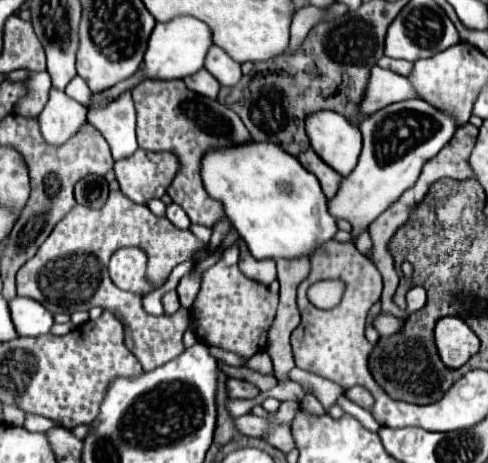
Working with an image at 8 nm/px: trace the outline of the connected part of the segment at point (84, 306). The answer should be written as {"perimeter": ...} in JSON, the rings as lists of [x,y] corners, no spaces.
{"perimeter":[[[120,189],[112,191],[104,207],[90,209],[84,205],[74,205],[72,211],[54,227],[50,237],[42,243],[36,257],[32,257],[16,275],[18,295],[30,297],[42,303],[52,313],[74,313],[90,311],[90,305],[98,305],[116,315],[124,325],[124,343],[140,359],[142,367],[154,369],[184,351],[182,335],[190,325],[188,311],[176,311],[174,315],[164,315],[168,319],[158,319],[144,311],[144,295],[118,289],[108,277],[110,255],[120,247],[138,247],[148,255],[146,277],[152,289],[162,287],[172,269],[186,259],[192,259],[202,245],[188,229],[178,229],[166,217],[156,217],[146,205],[132,203]]]}

